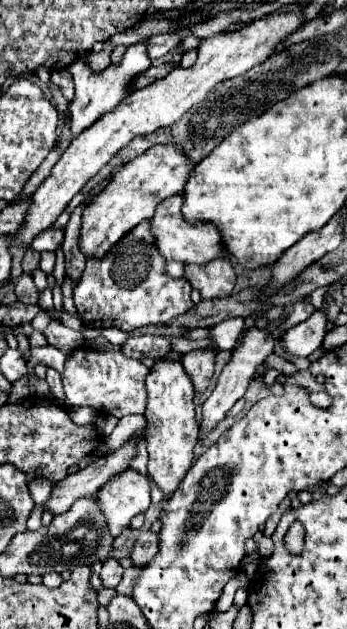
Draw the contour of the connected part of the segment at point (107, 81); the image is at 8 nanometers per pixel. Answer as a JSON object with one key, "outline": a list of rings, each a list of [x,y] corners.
{"outline":[[[145,40],[135,46],[129,46],[121,64],[119,66],[111,64],[101,74],[91,74],[89,68],[83,64],[83,60],[75,60],[75,64],[69,66],[69,72],[73,74],[73,80],[75,80],[75,98],[69,104],[69,118],[71,118],[71,134],[73,136],[79,136],[85,128],[95,124],[101,114],[105,114],[107,110],[113,110],[129,94],[129,84],[135,78],[135,74],[143,72],[143,70],[147,70],[147,66],[151,66],[151,60],[147,58],[145,52],[147,52]]]}

